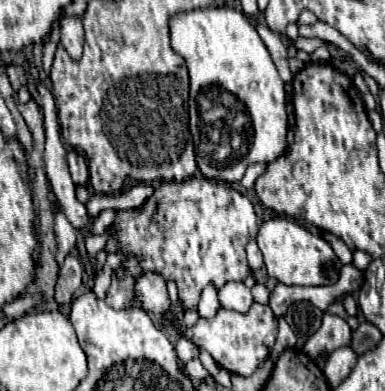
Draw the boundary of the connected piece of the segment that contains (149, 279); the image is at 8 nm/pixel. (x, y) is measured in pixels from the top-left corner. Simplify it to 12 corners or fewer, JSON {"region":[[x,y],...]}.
{"region":[[147,271],[135,281],[135,295],[149,313],[171,305],[165,279]]}

